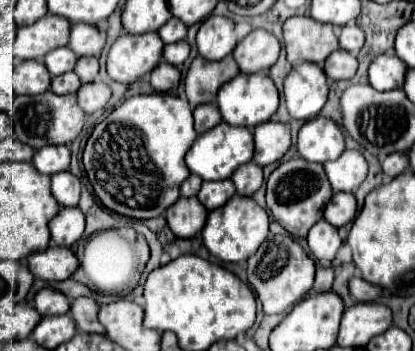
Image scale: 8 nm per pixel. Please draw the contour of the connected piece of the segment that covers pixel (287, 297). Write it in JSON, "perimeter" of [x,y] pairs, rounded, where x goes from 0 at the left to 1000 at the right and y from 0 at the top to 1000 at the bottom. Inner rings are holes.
{"perimeter":[[[687,672],[677,684],[663,678],[653,689],[634,689],[624,712],[595,741],[595,792],[634,866],[634,889],[648,900],[682,895],[692,877],[711,872],[745,838],[759,798],[759,746],[701,672]]]}

